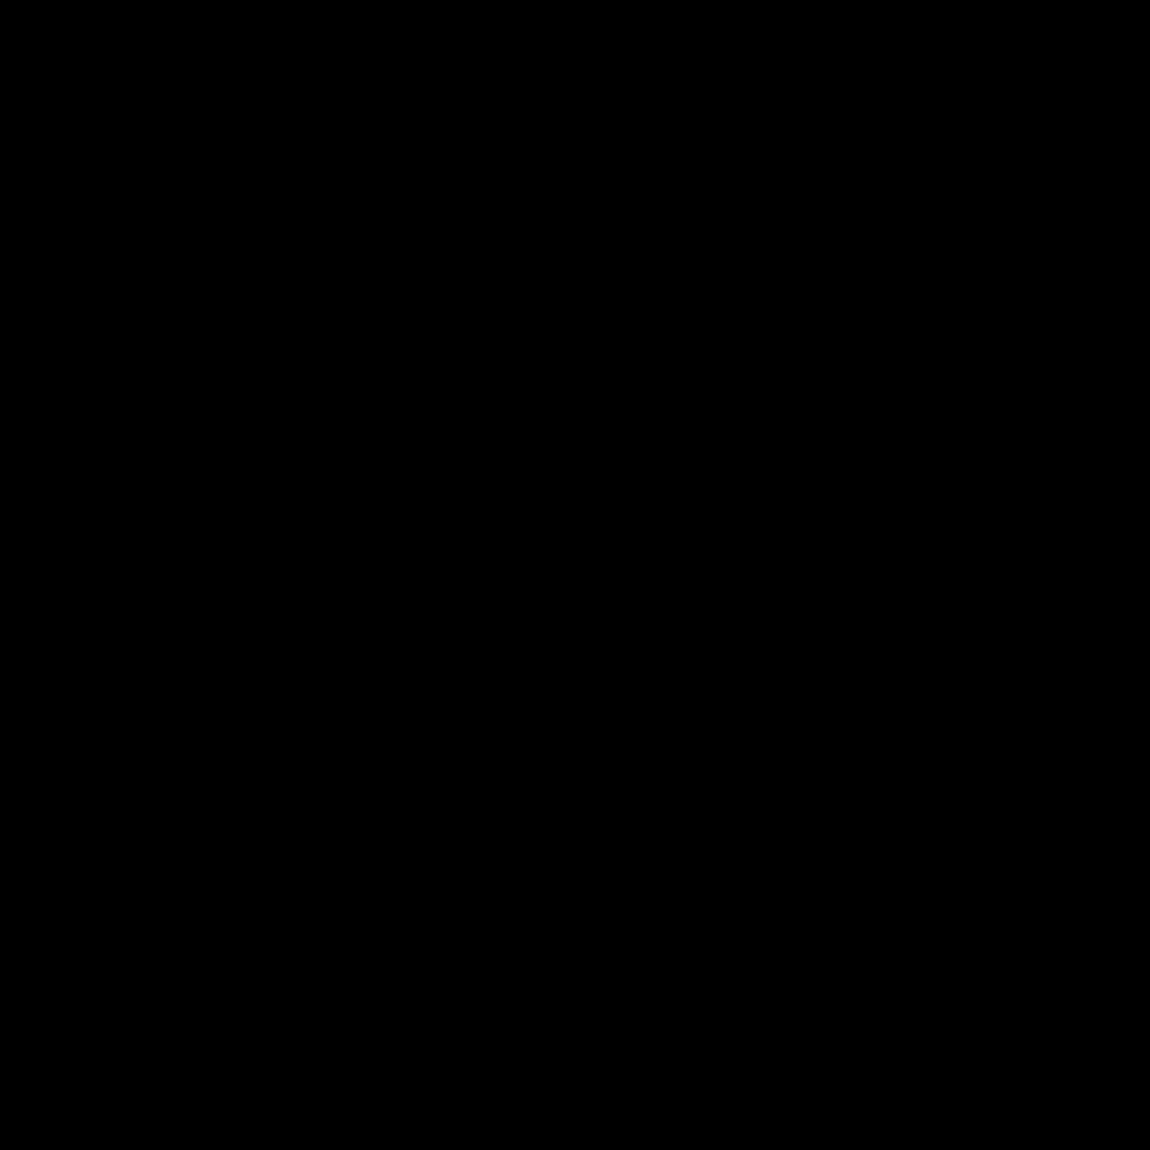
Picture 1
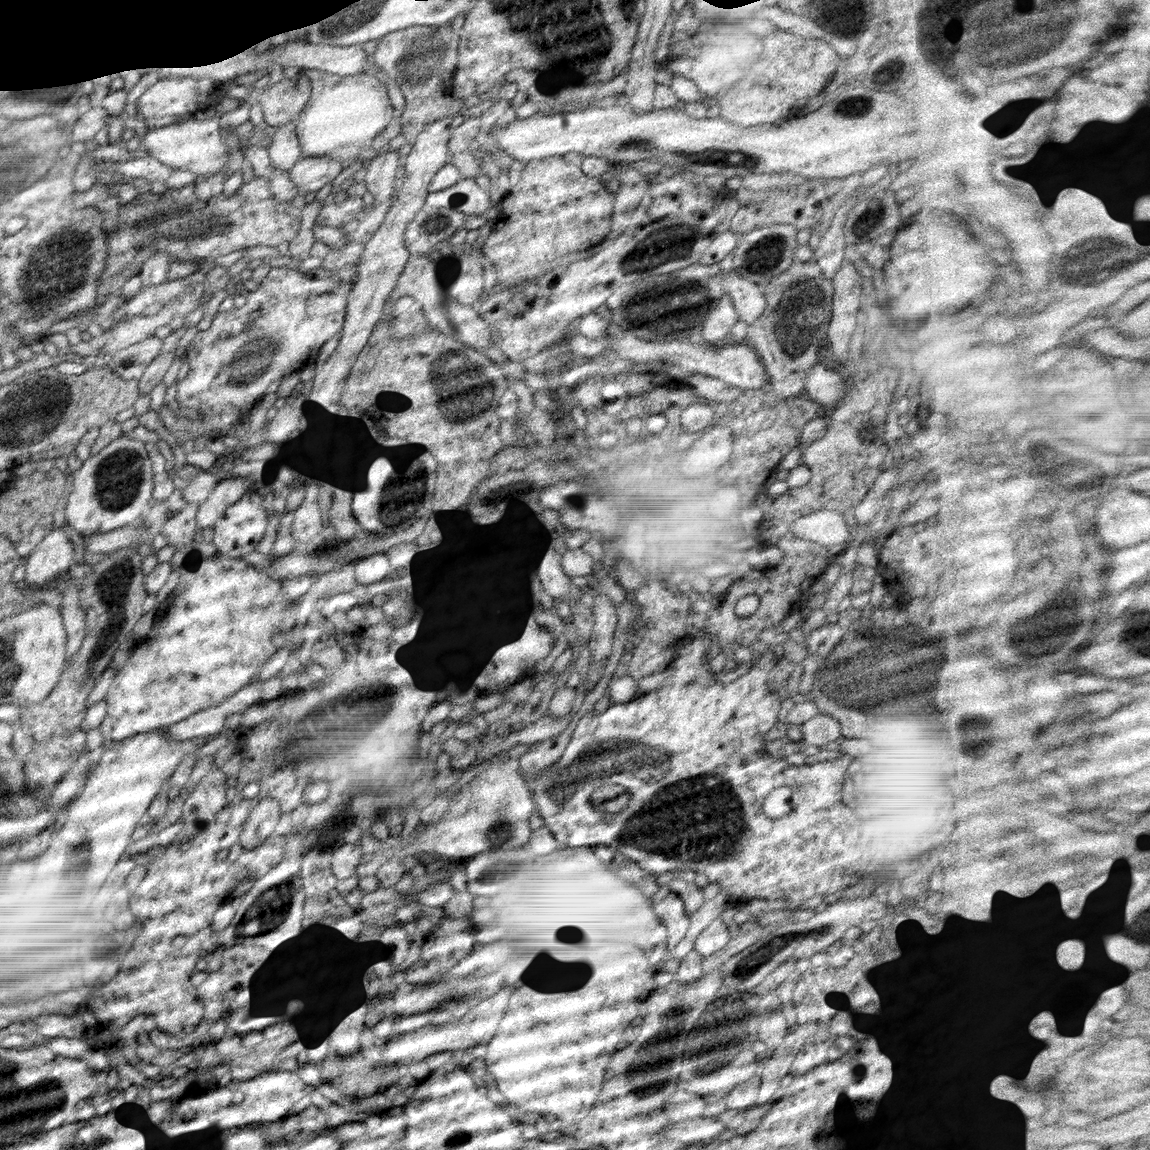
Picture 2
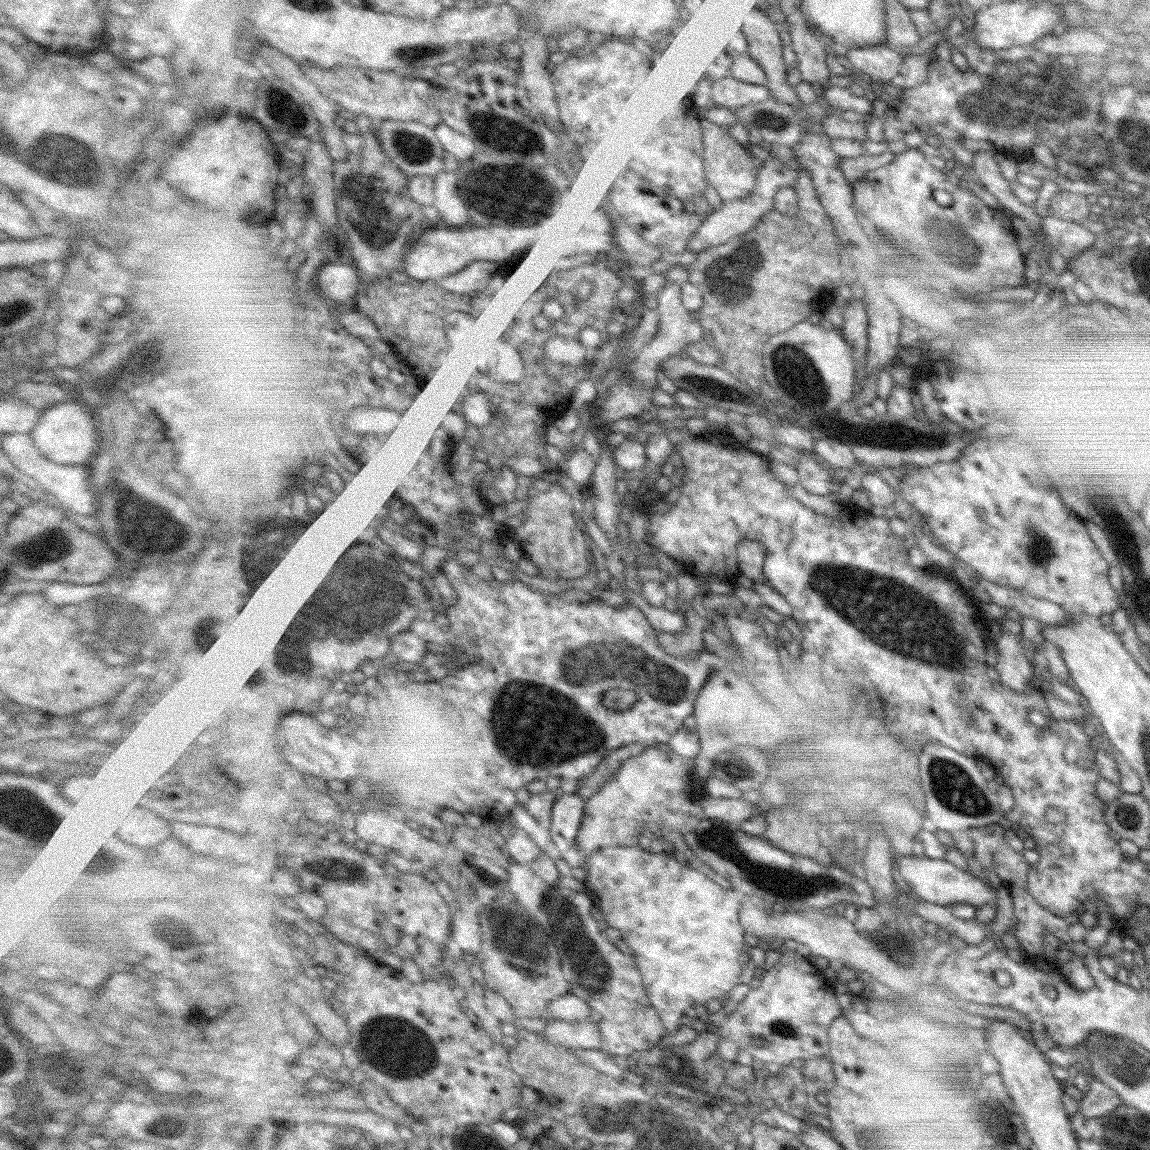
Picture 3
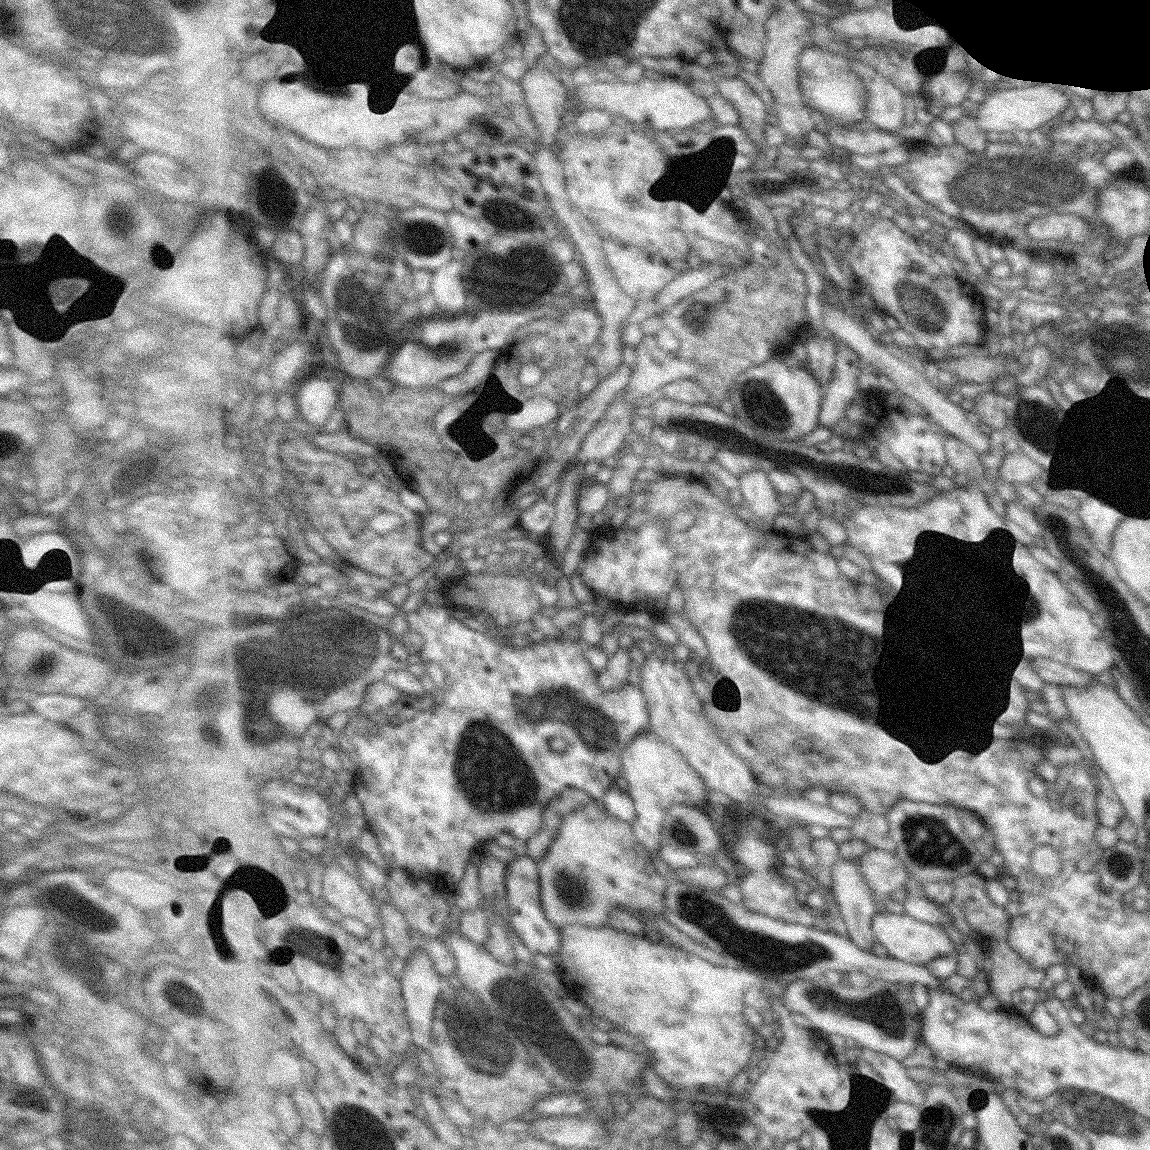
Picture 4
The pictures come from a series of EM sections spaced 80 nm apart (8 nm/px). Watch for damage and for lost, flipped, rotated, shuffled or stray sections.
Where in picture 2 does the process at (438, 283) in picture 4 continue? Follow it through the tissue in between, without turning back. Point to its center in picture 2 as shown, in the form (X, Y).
(719, 322)

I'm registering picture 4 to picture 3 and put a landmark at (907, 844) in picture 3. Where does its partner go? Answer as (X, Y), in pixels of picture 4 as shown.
(886, 904)

